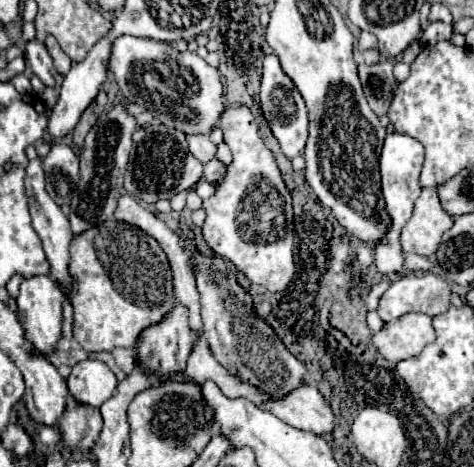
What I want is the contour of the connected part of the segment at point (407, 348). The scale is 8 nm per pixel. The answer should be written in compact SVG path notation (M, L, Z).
M403 314L397 320L385 322L383 328L373 334L377 352L389 362L407 360L431 342L435 342L435 330L427 314Z

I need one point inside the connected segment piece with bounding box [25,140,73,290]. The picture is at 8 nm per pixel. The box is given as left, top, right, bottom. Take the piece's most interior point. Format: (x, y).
(49, 222)

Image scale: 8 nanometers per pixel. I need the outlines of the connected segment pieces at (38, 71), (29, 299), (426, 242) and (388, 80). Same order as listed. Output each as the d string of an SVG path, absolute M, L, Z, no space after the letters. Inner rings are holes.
M29 40L27 46L25 46L25 58L27 58L33 74L39 76L45 86L55 86L53 60L51 60L51 56L49 56L49 52L47 52L43 42Z
M35 276L21 284L21 292L17 298L17 306L19 306L17 316L23 322L23 328L27 330L27 342L31 342L33 354L49 356L55 350L57 342L61 340L61 326L63 326L61 300L63 300L63 294L57 288L55 280L51 280L49 276Z
M423 188L415 202L413 216L401 230L403 252L431 256L437 252L441 236L453 226L453 218L441 208L437 190Z
M381 60L373 66L361 64L359 66L359 80L363 84L365 98L371 106L371 110L377 116L387 114L391 100L393 100L393 90L395 90L395 76L393 76L393 60Z

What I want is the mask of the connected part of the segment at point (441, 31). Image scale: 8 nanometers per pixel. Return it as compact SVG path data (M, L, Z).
M431 22L431 24L425 26L423 36L421 36L421 42L423 42L423 44L435 44L435 42L439 42L439 40L451 40L451 34L453 34L451 24Z

